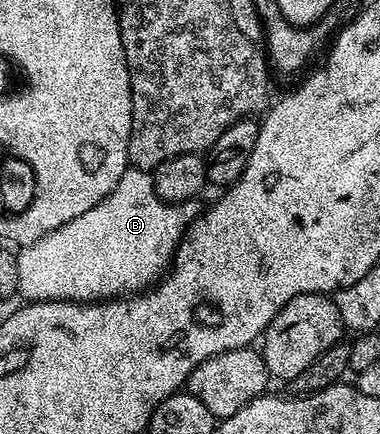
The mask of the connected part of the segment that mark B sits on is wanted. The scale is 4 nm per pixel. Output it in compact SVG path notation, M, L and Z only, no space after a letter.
M128 166L126 173L122 173L122 181L118 181L118 185L114 185L112 192L98 201L94 209L86 209L82 217L74 217L74 221L19 248L19 294L25 295L23 298L28 301L70 299L74 303L91 303L151 288L171 264L184 230L201 214L202 207L198 204L196 199L187 199L185 203L168 203L160 199L154 189L151 174L141 167Z

